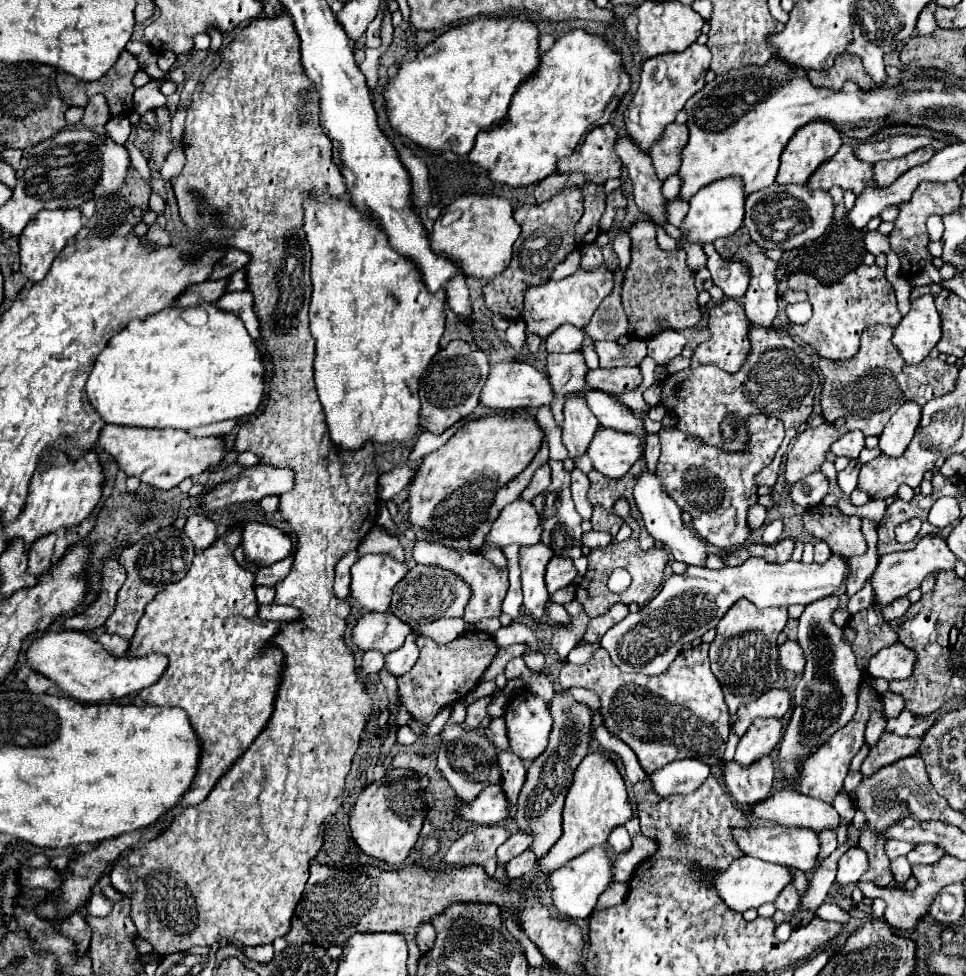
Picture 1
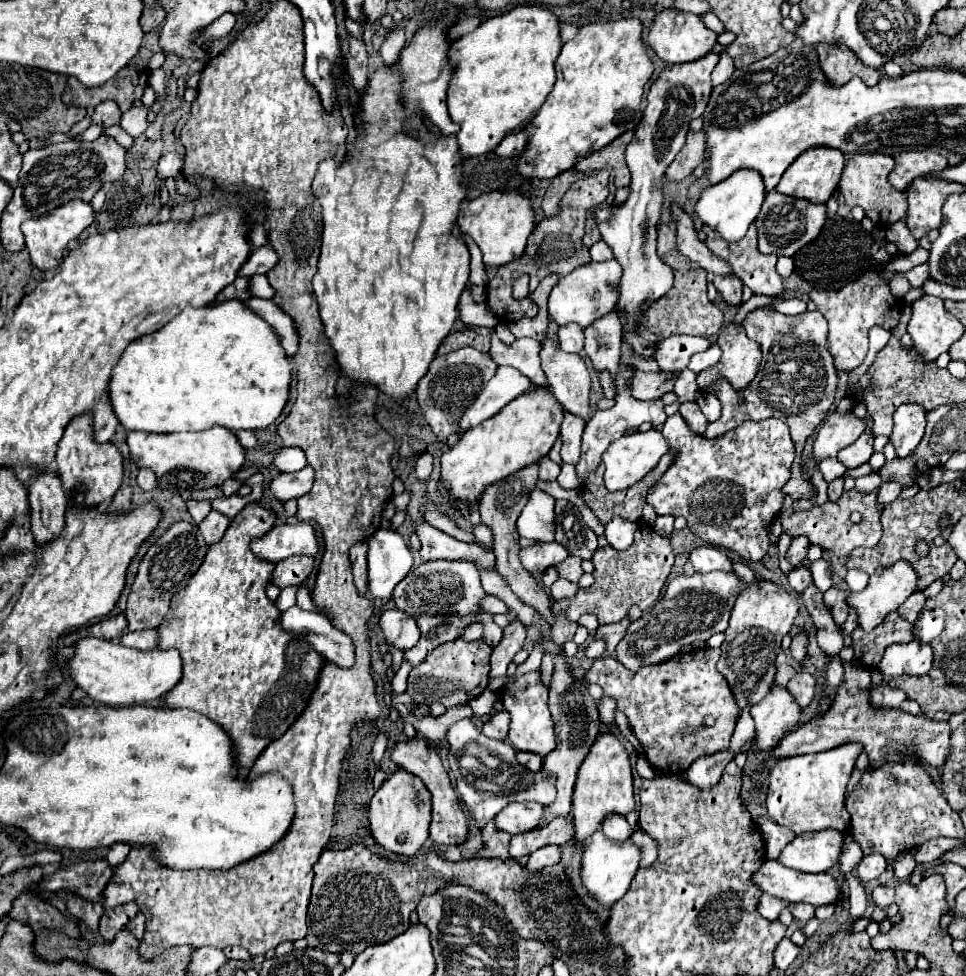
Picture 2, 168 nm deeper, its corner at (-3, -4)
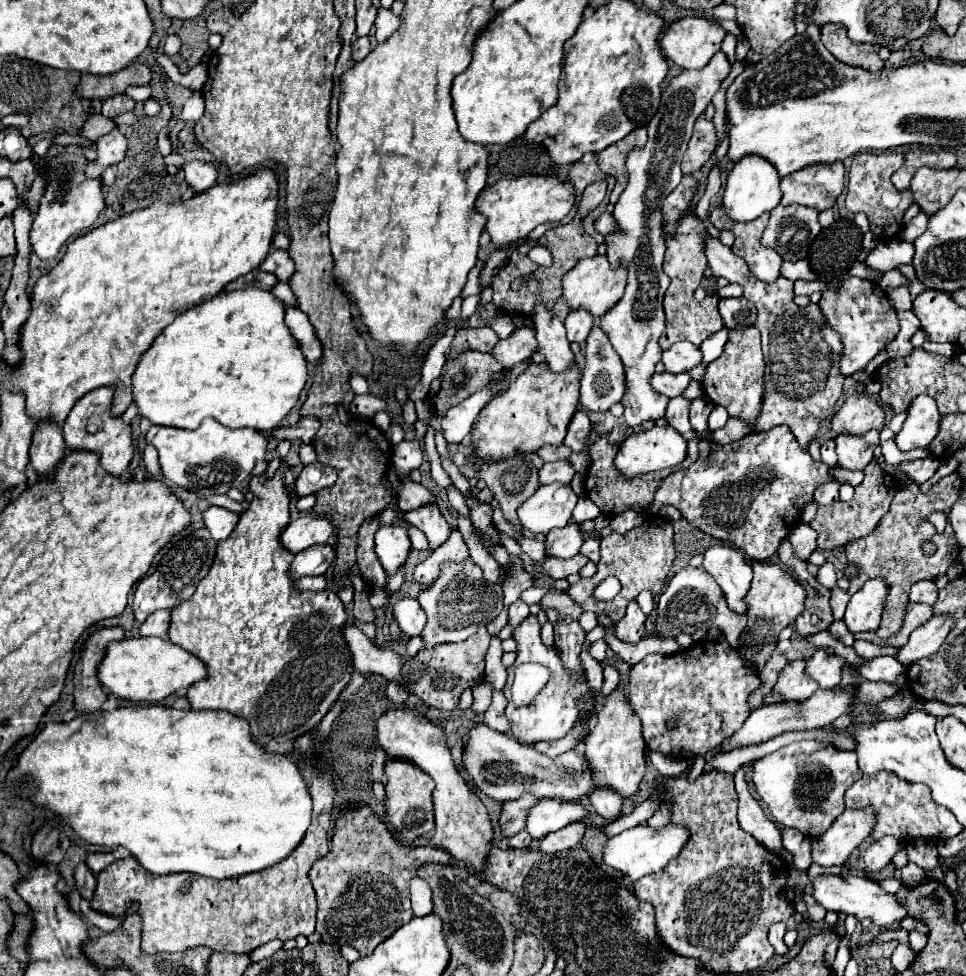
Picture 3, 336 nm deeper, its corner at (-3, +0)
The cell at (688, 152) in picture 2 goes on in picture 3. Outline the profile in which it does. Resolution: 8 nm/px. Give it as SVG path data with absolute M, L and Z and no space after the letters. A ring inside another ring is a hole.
M700 116L694 124L694 134L688 142L688 150L684 152L682 158L682 172L684 174L692 174L696 170L700 170L710 154L716 148L716 134L714 134L714 124L710 120L706 120L704 116Z

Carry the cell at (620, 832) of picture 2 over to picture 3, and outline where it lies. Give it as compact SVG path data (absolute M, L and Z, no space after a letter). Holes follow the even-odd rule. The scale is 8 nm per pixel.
M592 792L590 804L596 814L600 814L606 822L614 822L622 816L622 796L616 792Z

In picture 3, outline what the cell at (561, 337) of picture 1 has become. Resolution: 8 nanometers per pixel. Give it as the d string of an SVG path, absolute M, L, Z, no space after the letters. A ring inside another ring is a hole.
M570 312L564 322L568 342L582 344L586 340L592 324L594 324L594 318L590 316L590 312Z

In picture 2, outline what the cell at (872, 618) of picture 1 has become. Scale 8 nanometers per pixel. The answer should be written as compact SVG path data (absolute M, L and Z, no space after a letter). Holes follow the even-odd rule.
M890 612L886 620L872 632L856 628L852 632L852 640L854 640L854 662L870 668L880 664L886 646L894 642L914 640L914 626L908 620L904 620L898 612Z

